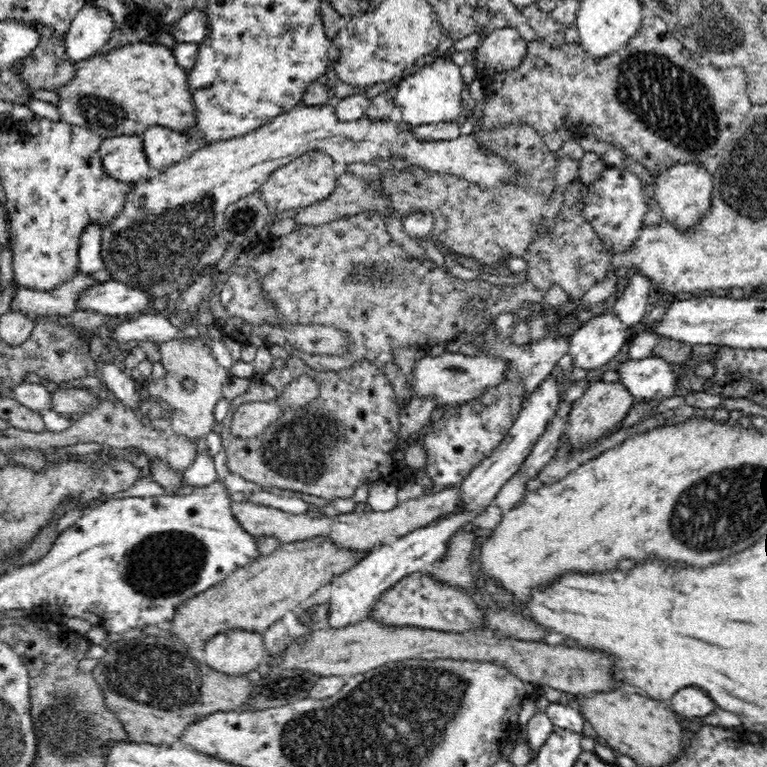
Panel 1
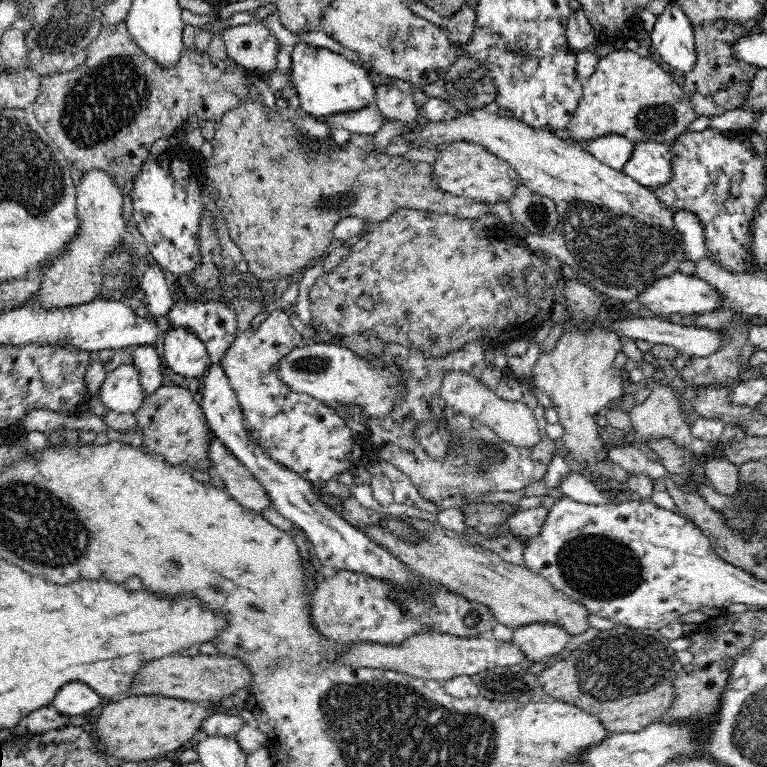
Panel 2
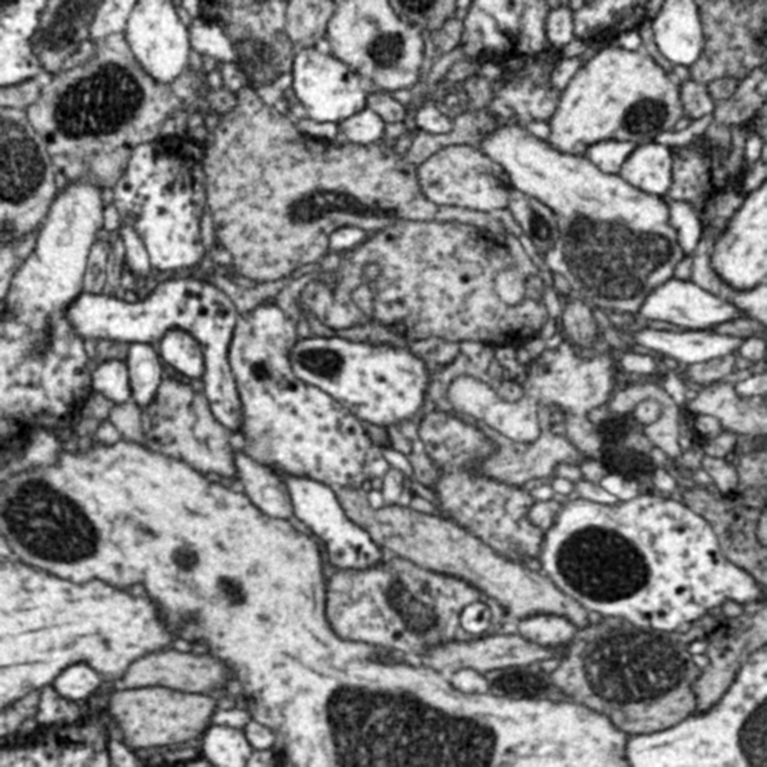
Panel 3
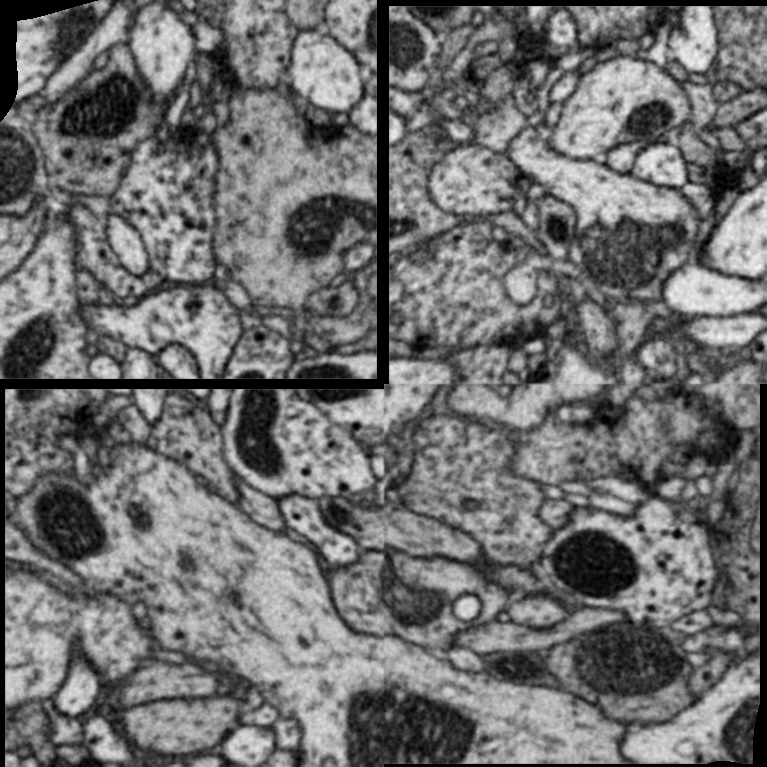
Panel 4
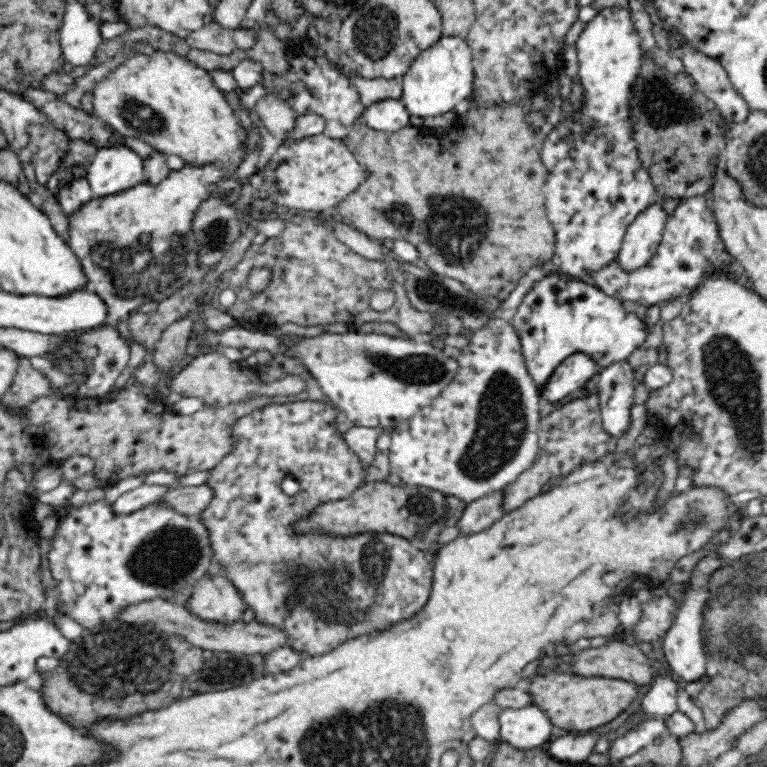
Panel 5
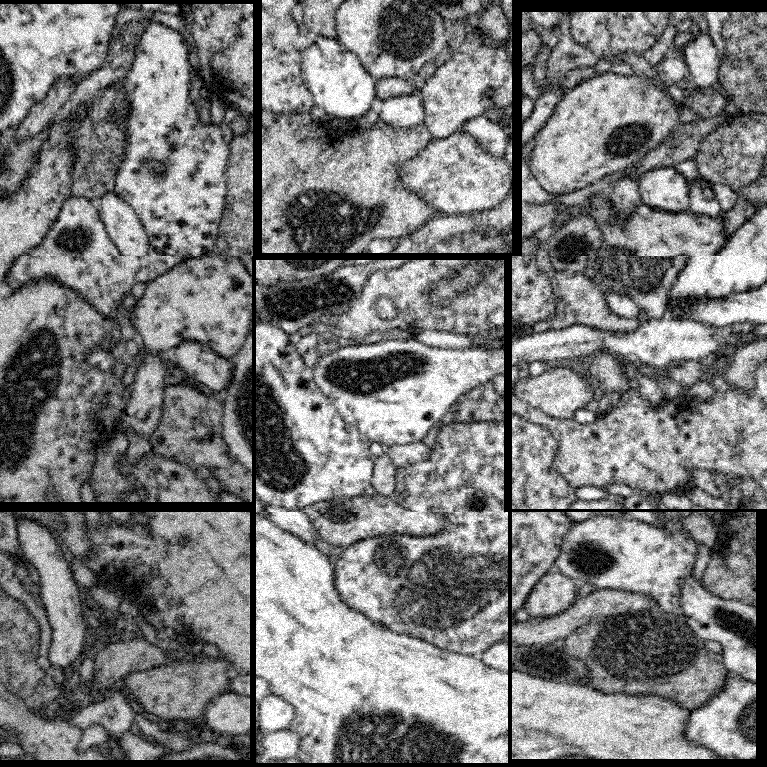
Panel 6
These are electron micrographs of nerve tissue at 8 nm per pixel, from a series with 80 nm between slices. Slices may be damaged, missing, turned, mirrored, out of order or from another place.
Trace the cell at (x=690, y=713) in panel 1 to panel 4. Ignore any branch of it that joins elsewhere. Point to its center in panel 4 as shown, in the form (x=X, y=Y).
(x=78, y=695)

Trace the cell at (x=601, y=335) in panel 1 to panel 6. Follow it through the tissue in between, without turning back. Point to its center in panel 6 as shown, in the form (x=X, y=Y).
(x=200, y=361)

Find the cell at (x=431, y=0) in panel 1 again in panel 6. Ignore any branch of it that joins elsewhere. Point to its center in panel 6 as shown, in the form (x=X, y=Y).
(x=320, y=14)

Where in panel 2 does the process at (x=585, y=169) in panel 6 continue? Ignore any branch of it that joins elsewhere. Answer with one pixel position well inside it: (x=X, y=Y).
(x=630, y=96)

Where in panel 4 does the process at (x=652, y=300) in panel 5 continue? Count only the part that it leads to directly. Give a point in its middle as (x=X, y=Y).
(x=96, y=256)

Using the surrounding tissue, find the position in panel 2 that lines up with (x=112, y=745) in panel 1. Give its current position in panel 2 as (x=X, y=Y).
(x=653, y=737)

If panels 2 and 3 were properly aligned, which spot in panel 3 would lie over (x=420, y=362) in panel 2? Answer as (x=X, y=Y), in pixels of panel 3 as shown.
(x=422, y=363)

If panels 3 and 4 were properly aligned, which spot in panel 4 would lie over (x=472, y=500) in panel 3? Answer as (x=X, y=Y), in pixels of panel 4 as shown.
(x=463, y=497)

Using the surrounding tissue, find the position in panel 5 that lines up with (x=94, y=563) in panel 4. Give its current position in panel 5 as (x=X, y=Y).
(x=672, y=552)

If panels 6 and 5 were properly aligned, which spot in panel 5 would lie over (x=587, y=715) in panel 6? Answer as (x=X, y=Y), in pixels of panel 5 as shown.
(x=171, y=727)

